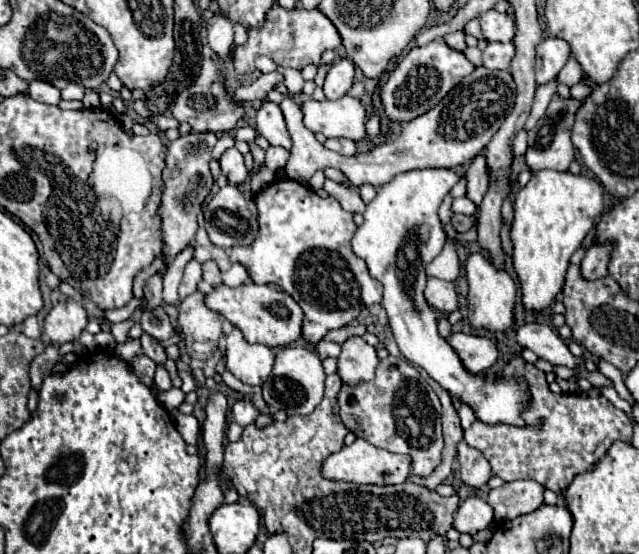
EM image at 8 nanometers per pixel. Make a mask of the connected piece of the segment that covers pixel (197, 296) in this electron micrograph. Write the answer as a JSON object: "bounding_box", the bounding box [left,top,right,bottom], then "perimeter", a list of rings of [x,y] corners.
{"bounding_box":[177,289,223,345],"perimeter":[[[197,289],[193,295],[181,299],[177,309],[179,309],[179,327],[189,345],[193,341],[211,341],[213,345],[217,345],[219,337],[223,335],[221,329],[223,317],[205,305],[203,291]]]}

